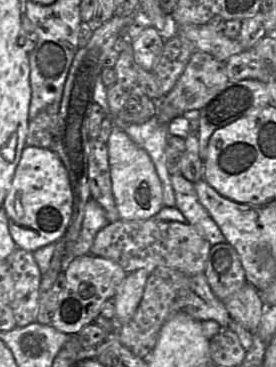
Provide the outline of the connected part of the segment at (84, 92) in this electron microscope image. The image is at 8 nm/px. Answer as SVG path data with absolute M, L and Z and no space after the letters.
M114 16L109 21L95 28L86 46L77 50L64 84L63 93L59 105L58 123L55 128L50 149L59 157L66 169L73 195L72 216L70 224L62 238L55 243L55 250L48 270L42 275L39 286L37 322L51 324L51 313L46 308L47 293L55 282L57 276L64 271L66 263L71 258L71 249L78 239L84 208L91 198L88 185L88 117L94 102L93 90L97 76L102 71L102 63L108 53L113 50L117 40L121 38L126 27L133 21L132 17Z

